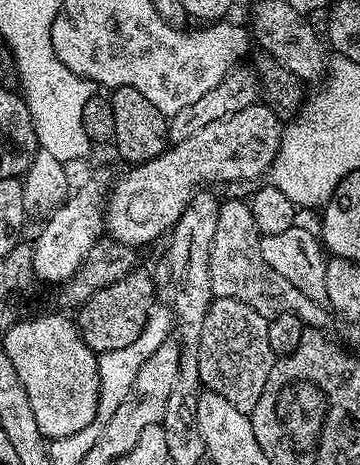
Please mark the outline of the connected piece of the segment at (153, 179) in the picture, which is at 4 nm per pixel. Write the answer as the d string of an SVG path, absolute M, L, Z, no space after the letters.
M259 101L253 103L248 109L240 109L240 113L232 113L228 117L224 117L220 121L212 121L212 125L204 125L204 129L200 129L200 133L196 133L194 138L185 139L183 143L174 143L163 155L159 155L157 159L150 159L146 163L135 164L126 177L122 178L108 195L107 203L104 207L104 229L107 236L115 243L124 244L126 247L140 249L142 245L154 243L158 238L165 236L167 232L174 228L176 221L180 221L180 213L184 213L184 209L188 205L188 201L192 199L195 191L199 190L203 185L214 185L210 183L242 183L245 179L258 179L262 174L266 175L274 165L274 159L277 157L277 151L280 149L281 137L283 135L284 123L278 118L276 113L272 113L272 109L266 106L265 102Z

